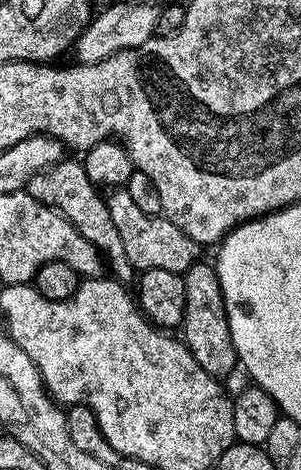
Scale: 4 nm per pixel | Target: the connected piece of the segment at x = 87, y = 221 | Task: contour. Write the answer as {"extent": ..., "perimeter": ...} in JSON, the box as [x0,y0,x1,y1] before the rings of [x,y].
{"extent":[27,159,125,259],"perimeter":[[[62,159],[53,168],[43,173],[36,173],[29,180],[27,192],[39,203],[50,205],[61,216],[73,222],[74,229],[98,250],[109,249],[111,256],[118,257],[118,259],[124,258],[125,252],[121,246],[115,223],[109,214],[109,206],[106,200],[97,194],[100,193],[98,186],[93,185],[91,179],[87,179],[87,171],[80,160]]]}

